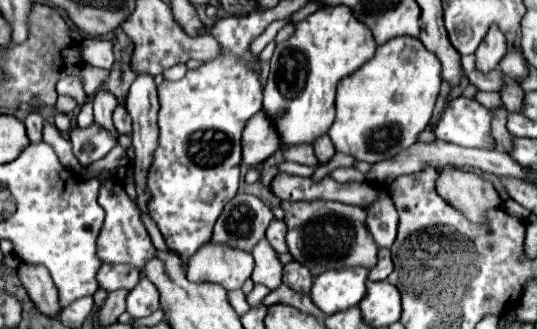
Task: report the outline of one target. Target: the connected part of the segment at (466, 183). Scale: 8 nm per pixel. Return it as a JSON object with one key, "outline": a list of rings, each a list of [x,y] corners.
{"outline":[[[457,168],[439,170],[437,194],[473,224],[485,224],[487,212],[503,202],[493,184],[483,176]]]}

